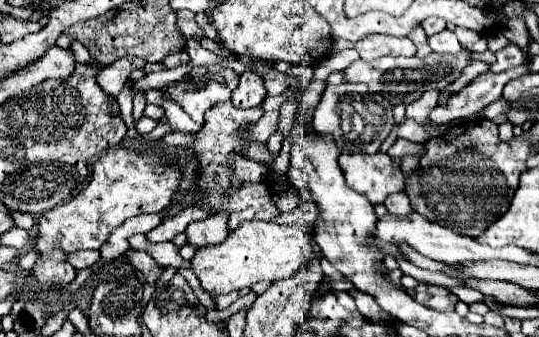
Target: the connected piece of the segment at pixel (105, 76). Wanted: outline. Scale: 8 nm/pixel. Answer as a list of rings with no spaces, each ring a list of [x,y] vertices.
[[[125,57],[125,59],[115,61],[111,67],[105,67],[105,71],[101,69],[99,75],[97,75],[97,81],[99,81],[103,91],[107,91],[109,95],[117,97],[119,91],[123,89],[123,85],[125,85],[125,81],[129,79],[129,75],[135,69],[143,69],[143,67],[145,67],[143,59],[139,59],[139,57]]]

